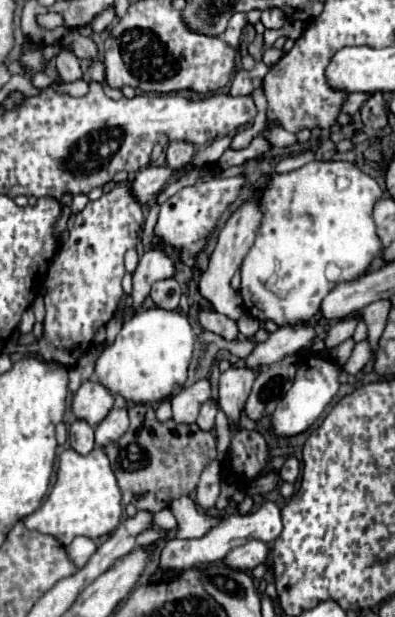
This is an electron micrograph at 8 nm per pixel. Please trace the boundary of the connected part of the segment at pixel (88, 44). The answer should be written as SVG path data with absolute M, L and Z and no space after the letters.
M67 31L63 41L65 45L73 45L73 51L79 59L95 59L99 49L97 49L97 43L91 39L91 37L83 37L79 35L79 31Z

